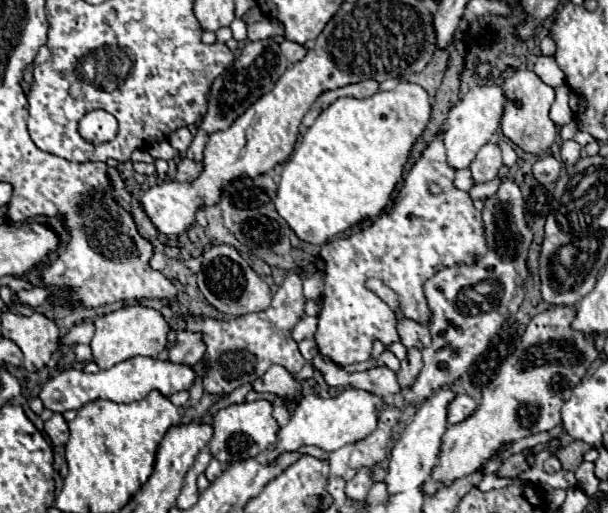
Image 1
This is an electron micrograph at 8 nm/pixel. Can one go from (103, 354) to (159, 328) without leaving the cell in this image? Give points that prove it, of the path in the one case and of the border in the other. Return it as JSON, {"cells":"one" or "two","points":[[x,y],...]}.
{"cells":"one","points":[[108,339],[133,338]]}

